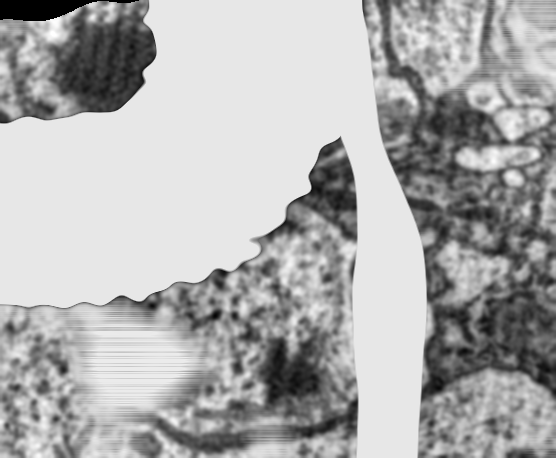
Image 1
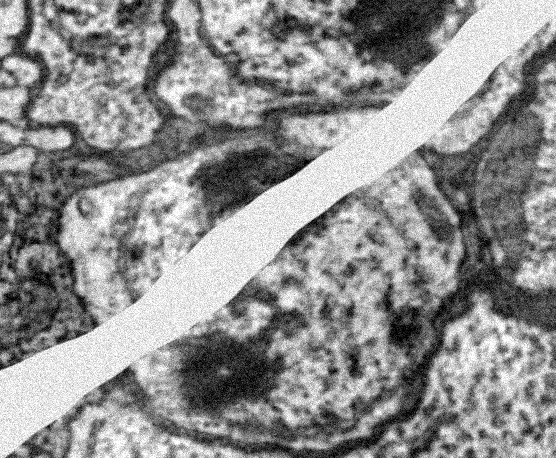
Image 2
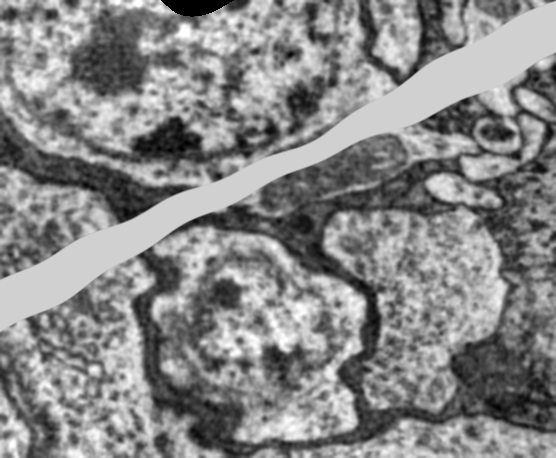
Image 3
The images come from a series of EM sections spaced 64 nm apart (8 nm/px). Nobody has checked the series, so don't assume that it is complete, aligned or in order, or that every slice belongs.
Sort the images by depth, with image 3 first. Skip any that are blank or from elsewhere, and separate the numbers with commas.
3, 1, 2

